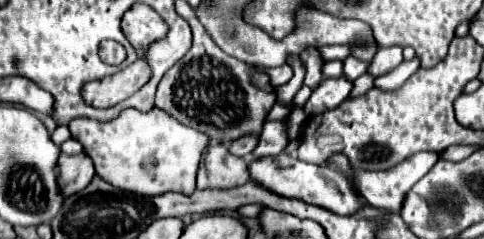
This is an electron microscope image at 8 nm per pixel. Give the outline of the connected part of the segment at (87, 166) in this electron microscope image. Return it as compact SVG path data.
M84 153L58 157L58 189L64 197L82 191L94 177L94 165Z

